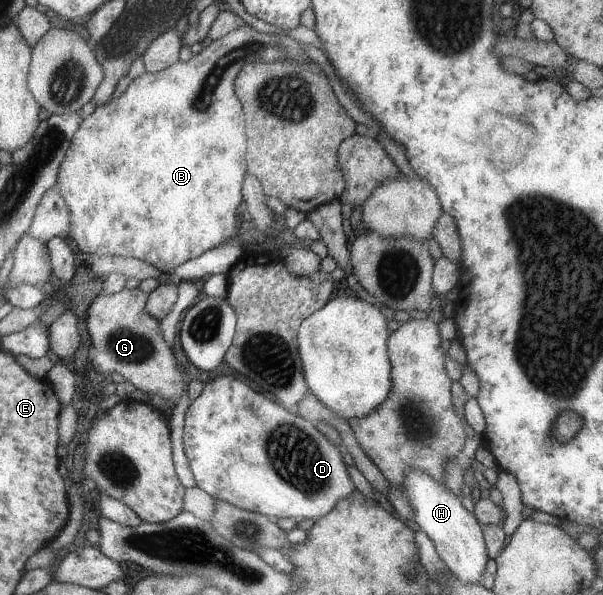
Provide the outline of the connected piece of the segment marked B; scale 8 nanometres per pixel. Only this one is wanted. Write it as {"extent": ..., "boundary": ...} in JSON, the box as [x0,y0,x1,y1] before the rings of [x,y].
{"extent":[56,23,313,279],"boundary":[[[245,23],[244,27],[236,29],[213,40],[212,43],[195,54],[187,62],[179,60],[177,63],[158,72],[143,72],[136,80],[133,80],[123,95],[117,99],[111,99],[103,105],[97,106],[91,115],[83,119],[79,129],[71,140],[71,145],[58,169],[56,186],[63,194],[70,211],[70,237],[78,245],[81,257],[97,254],[98,256],[123,256],[126,258],[139,258],[150,263],[160,271],[162,279],[167,279],[169,273],[178,265],[195,259],[201,254],[211,251],[225,240],[237,233],[237,217],[243,208],[244,197],[242,194],[243,182],[247,171],[247,138],[245,111],[242,103],[236,96],[234,79],[246,63],[272,62],[276,59],[297,60],[298,62],[313,62],[304,53],[302,45],[289,36],[281,34],[266,34],[256,31]]]}

